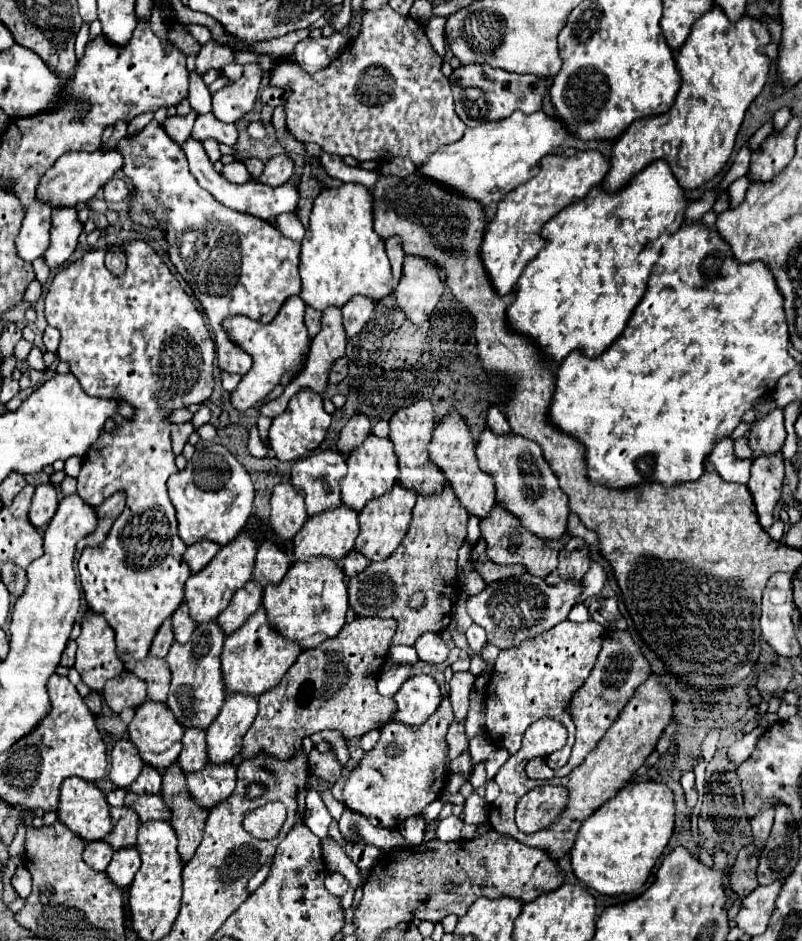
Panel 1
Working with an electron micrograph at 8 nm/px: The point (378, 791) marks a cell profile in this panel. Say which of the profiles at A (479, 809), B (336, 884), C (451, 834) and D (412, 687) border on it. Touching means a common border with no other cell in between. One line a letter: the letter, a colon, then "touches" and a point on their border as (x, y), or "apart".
A: apart
B: apart
C: apart
D: touches (416, 725)

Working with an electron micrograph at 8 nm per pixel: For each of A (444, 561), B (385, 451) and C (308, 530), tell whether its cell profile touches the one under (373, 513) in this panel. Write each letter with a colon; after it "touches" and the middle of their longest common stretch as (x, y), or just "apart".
A: touches (404, 536)
B: touches (378, 497)
C: touches (358, 530)

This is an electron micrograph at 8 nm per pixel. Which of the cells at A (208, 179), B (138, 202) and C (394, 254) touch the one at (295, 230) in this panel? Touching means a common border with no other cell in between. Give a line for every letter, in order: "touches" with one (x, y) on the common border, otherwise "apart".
A: touches (284, 212)
B: touches (286, 236)
C: apart

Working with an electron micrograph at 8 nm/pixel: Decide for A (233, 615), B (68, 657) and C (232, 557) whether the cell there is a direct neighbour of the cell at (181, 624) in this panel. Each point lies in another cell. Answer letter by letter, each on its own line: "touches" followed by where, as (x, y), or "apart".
A: apart
B: apart
C: touches (189, 613)

